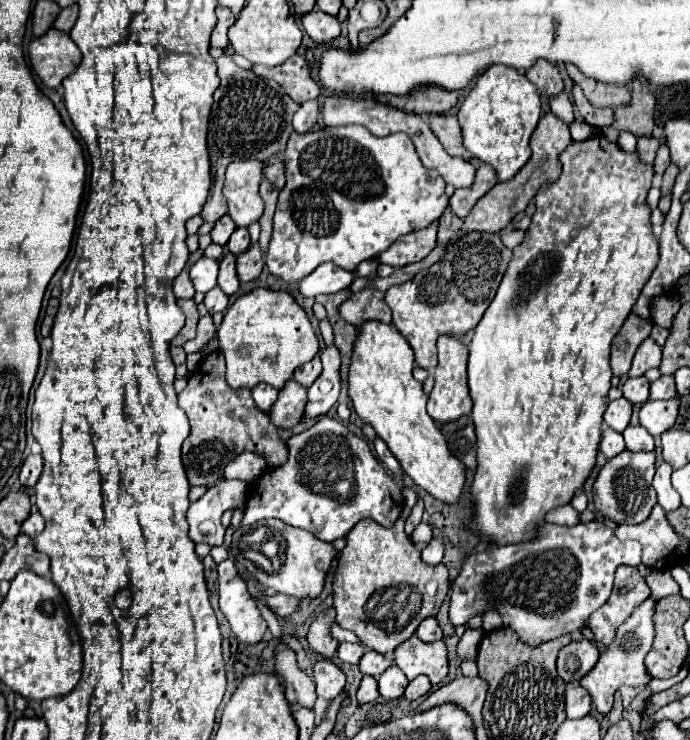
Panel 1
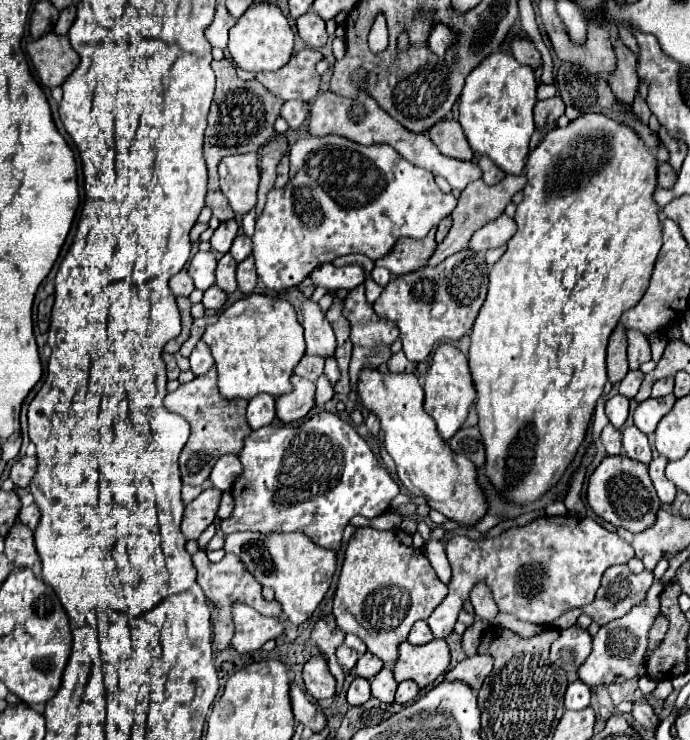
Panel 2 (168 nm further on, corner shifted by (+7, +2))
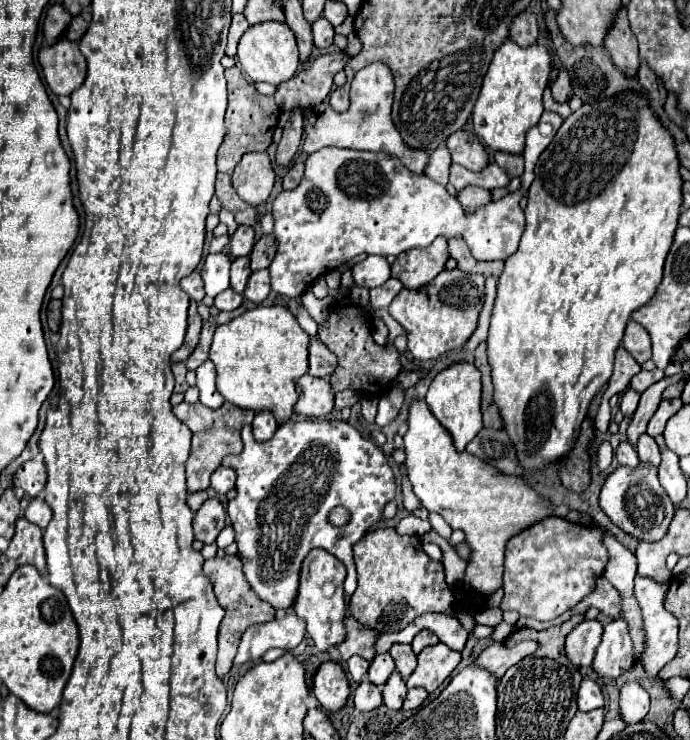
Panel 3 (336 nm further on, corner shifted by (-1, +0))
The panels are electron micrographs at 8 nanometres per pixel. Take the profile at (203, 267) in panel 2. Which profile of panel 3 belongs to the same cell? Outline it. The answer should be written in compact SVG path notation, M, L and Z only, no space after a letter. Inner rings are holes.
M224 252L206 256L204 268L202 268L202 280L208 296L218 296L226 288L230 288L230 264L232 264L232 258Z

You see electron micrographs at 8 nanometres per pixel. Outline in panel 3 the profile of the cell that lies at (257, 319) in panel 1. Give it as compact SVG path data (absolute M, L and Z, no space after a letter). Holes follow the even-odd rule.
M256 306L214 332L210 358L216 366L216 388L224 400L246 410L270 410L278 424L294 414L296 380L308 372L308 334L284 306Z

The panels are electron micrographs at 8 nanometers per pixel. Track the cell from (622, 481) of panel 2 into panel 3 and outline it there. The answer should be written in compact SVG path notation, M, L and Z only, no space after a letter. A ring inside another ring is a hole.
M640 464L638 468L618 466L602 486L600 508L618 528L642 542L660 540L668 532L674 516L674 504L658 482L658 468L648 464Z

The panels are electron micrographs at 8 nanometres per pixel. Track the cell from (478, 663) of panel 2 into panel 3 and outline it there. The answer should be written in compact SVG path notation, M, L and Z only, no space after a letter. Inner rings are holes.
M526 640L526 642L520 642L512 648L504 646L504 644L490 644L476 660L478 666L484 666L486 670L492 670L498 678L514 664L518 664L522 658L534 654L538 650L538 642L532 642L532 640Z

